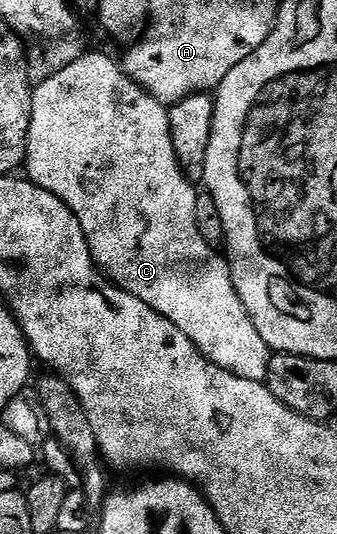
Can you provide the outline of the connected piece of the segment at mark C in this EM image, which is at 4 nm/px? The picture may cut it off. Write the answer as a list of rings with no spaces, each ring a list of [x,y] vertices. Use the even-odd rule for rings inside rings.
[[[84,52],[77,60],[65,64],[65,68],[56,70],[46,75],[48,78],[43,83],[34,87],[31,99],[33,100],[33,112],[31,123],[27,133],[27,161],[25,163],[25,174],[30,181],[35,182],[41,188],[45,188],[53,196],[57,196],[71,210],[72,216],[81,224],[81,232],[85,232],[85,240],[89,244],[91,259],[95,265],[107,275],[125,292],[137,296],[149,308],[153,308],[165,320],[177,324],[189,340],[200,350],[207,361],[217,364],[226,370],[232,370],[238,378],[253,380],[254,382],[266,383],[267,369],[273,351],[261,340],[261,332],[251,323],[251,318],[245,312],[245,304],[241,304],[241,296],[237,296],[237,288],[231,279],[231,268],[228,259],[222,253],[219,254],[203,239],[199,231],[199,198],[195,195],[196,187],[183,174],[182,168],[177,160],[177,152],[173,152],[173,136],[169,128],[168,107],[158,102],[150,92],[142,90],[134,80],[123,69],[118,61],[114,62],[107,54],[91,54]],[[51,142],[61,153],[55,158],[55,166],[51,163]]]

